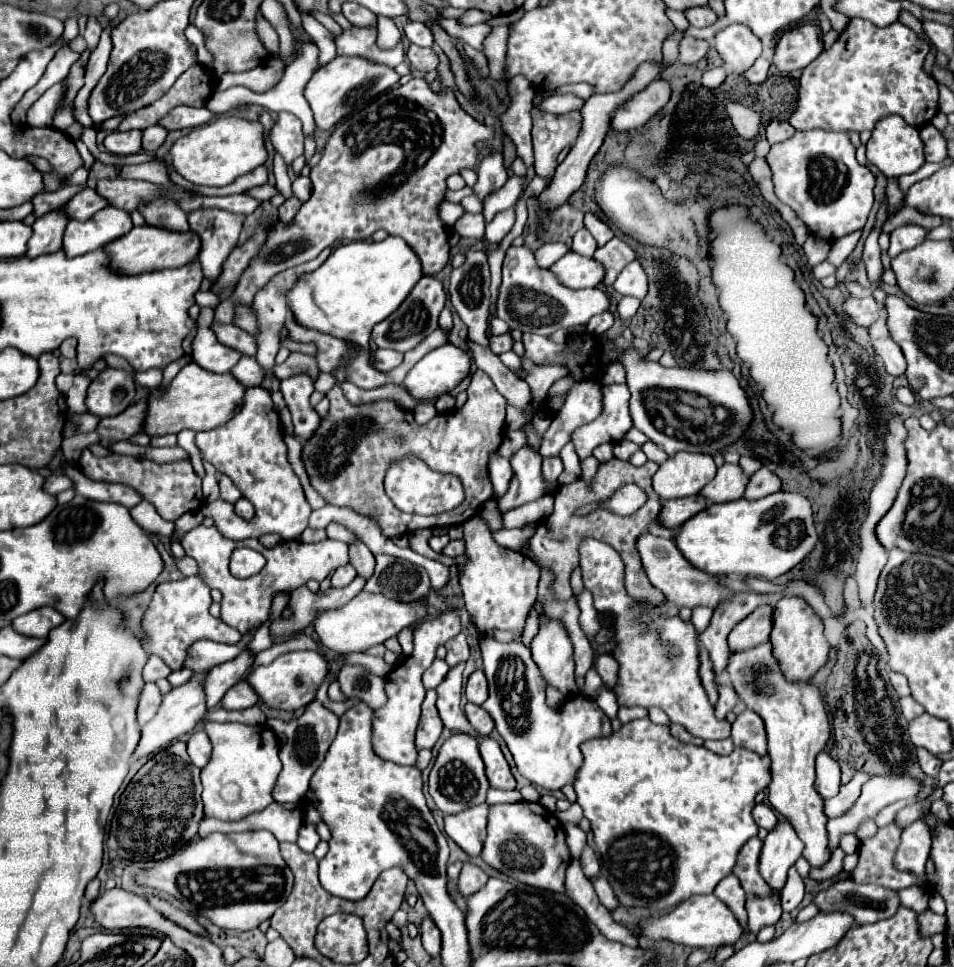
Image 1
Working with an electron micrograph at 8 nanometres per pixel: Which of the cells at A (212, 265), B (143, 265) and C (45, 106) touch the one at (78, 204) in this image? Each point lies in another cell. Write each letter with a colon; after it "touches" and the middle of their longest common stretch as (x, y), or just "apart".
A: apart
B: apart
C: apart

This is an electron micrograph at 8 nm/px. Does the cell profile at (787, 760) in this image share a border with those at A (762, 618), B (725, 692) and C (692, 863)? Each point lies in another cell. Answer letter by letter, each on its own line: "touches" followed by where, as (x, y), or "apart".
A: touches (750, 647)
B: touches (733, 689)
C: touches (770, 769)

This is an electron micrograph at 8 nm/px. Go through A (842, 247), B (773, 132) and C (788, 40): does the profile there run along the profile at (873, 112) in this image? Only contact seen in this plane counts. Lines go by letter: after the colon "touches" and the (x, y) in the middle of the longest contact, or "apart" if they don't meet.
A: apart
B: touches (791, 125)
C: touches (813, 60)

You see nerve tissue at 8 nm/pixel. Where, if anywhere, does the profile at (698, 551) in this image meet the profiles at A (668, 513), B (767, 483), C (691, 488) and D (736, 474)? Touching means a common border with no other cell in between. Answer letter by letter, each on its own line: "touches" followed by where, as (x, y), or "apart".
A: touches (693, 516)
B: touches (762, 496)
C: apart
D: touches (725, 502)

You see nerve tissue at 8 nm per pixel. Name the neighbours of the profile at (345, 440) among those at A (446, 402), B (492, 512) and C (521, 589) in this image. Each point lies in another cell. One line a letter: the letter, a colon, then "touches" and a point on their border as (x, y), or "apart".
A: touches (447, 411)
B: touches (484, 502)
C: touches (471, 517)

